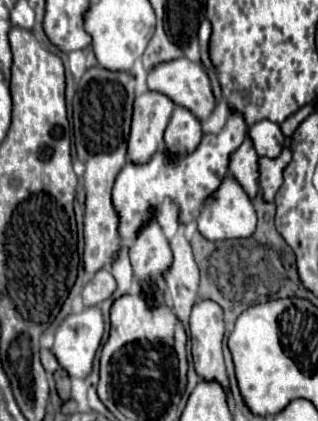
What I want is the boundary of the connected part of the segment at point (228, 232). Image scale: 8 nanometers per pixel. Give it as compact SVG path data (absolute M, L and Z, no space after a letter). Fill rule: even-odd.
M229 174L225 176L225 180L221 180L221 186L217 188L217 192L213 192L213 196L209 196L203 202L203 210L199 212L197 218L199 224L199 232L209 238L209 240L225 240L225 238L247 238L255 232L255 224L257 224L257 216L253 210L253 204L247 196L247 192L241 188L241 184Z

